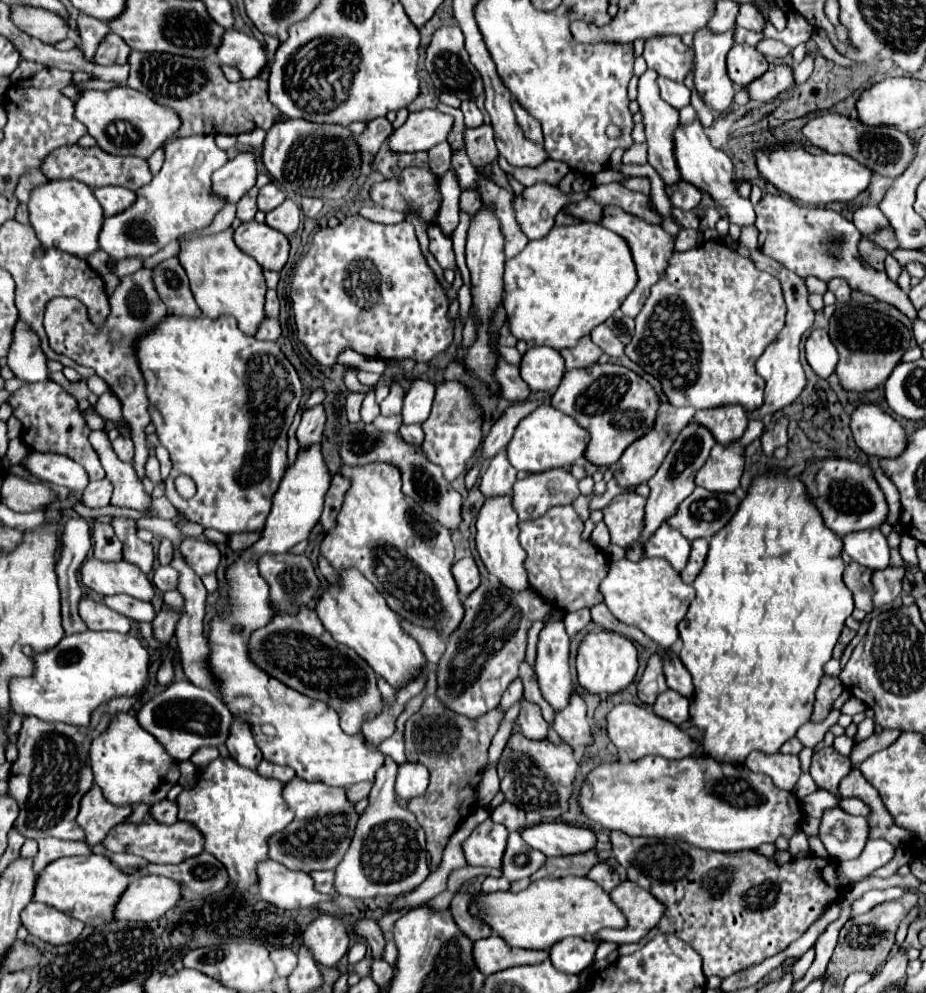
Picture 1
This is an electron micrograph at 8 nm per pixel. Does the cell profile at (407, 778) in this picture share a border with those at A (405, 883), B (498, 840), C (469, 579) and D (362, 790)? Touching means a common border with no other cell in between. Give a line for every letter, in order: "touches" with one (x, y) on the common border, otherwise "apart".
A: touches (394, 780)
B: apart
C: apart
D: apart

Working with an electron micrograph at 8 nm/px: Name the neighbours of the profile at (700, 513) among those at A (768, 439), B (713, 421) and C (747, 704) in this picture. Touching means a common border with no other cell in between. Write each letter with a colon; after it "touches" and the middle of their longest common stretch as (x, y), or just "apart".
A: apart
B: apart
C: touches (726, 523)

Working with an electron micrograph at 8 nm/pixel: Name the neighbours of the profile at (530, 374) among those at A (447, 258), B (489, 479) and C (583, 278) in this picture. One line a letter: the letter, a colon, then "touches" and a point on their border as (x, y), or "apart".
A: apart
B: apart
C: touches (545, 346)

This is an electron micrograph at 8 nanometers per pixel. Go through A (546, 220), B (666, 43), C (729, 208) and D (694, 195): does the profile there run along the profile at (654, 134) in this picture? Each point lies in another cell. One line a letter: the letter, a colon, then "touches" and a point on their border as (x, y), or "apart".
A: apart
B: touches (654, 70)
C: touches (673, 151)
D: touches (673, 184)

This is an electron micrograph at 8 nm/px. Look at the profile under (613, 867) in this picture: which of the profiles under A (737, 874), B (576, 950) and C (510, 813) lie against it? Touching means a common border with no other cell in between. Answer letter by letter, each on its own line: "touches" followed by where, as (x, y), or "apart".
A: touches (620, 864)
B: apart
C: apart

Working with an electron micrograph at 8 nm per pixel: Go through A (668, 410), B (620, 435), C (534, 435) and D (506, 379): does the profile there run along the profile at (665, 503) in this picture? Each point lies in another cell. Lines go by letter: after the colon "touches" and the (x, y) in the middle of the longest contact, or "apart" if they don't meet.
A: touches (684, 427)
B: apart
C: apart
D: apart

